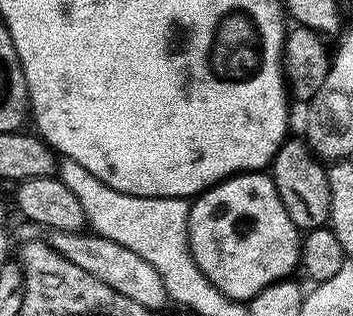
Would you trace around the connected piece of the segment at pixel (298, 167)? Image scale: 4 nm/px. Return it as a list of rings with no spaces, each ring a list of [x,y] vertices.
[[[292,136],[280,145],[270,167],[270,180],[276,189],[276,198],[282,200],[284,214],[290,216],[295,229],[301,232],[307,232],[328,226],[328,217],[330,216],[330,184],[328,183],[328,172],[325,163],[316,157],[315,152],[308,147],[307,141],[300,139],[299,142],[295,136]]]

